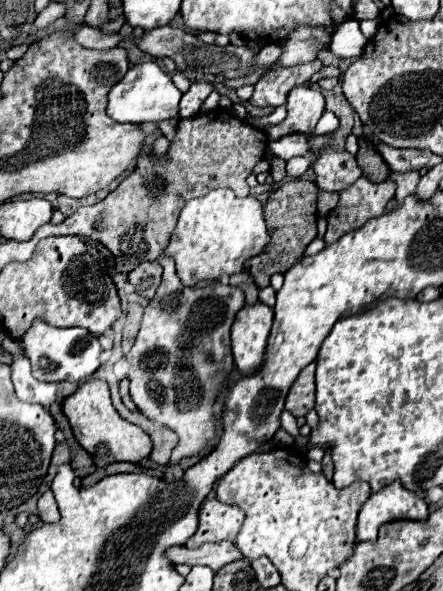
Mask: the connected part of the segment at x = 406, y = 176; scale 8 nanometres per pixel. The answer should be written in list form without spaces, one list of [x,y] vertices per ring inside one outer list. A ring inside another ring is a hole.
[[[412,170],[412,172],[404,172],[404,174],[390,174],[390,178],[396,182],[396,200],[398,200],[398,204],[402,204],[404,202],[404,198],[406,196],[410,196],[410,194],[414,194],[414,190],[416,190],[416,186],[418,186],[418,182],[420,182],[420,174],[418,174],[418,170]]]

